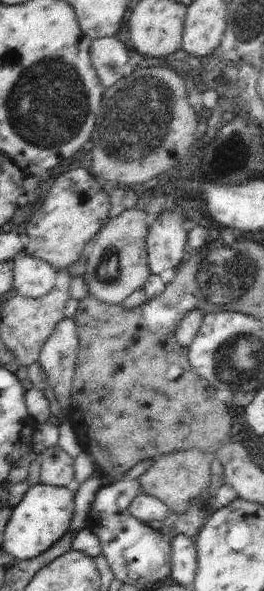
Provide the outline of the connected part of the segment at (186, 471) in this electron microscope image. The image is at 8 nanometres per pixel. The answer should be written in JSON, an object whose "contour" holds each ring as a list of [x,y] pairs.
{"contour":[[[198,449],[156,456],[153,465],[139,478],[140,490],[161,500],[170,512],[183,515],[191,502],[209,488],[211,461],[212,457]]]}

